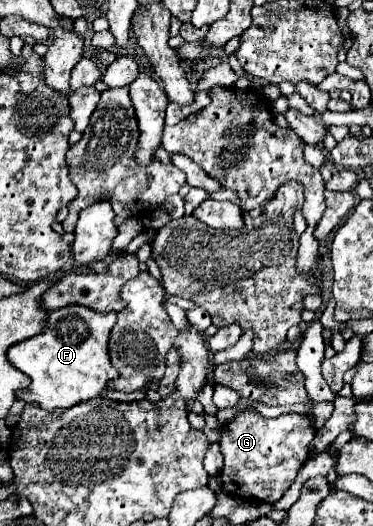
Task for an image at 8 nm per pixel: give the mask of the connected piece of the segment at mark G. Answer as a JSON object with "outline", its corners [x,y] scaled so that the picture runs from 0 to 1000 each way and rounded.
{"outline":[[[678,779],[641,783],[614,806],[592,814],[592,863],[603,886],[592,897],[598,932],[635,947],[700,951],[737,958],[759,935],[786,920],[802,890],[823,878],[828,844],[845,833],[839,798],[828,787],[753,787],[743,795],[705,795]]]}

